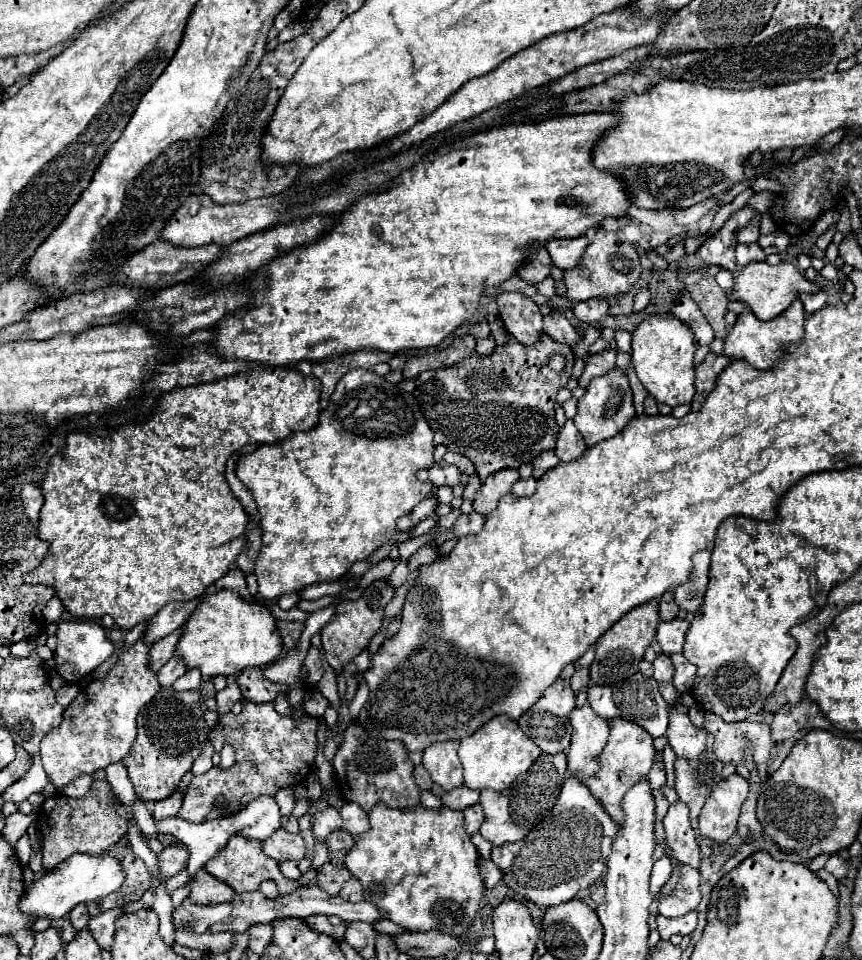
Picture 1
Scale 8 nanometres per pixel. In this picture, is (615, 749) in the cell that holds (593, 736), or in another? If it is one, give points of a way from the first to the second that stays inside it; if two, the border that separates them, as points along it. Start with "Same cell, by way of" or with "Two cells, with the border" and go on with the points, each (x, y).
Two cells, with the border (584, 782), (584, 780), (595, 775), (600, 769), (596, 758), (607, 744), (610, 733), (609, 720)

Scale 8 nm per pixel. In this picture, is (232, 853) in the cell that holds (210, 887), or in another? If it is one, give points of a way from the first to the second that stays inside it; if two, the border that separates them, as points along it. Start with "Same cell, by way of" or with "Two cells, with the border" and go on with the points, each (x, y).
Two cells, with the border (205, 868), (207, 873), (210, 873), (224, 884), (229, 885), (236, 894)

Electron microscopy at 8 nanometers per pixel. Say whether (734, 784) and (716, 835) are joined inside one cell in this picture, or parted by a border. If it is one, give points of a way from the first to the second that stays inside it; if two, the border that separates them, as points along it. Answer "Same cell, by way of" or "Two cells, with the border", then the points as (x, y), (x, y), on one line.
Same cell, by way of (730, 829)

